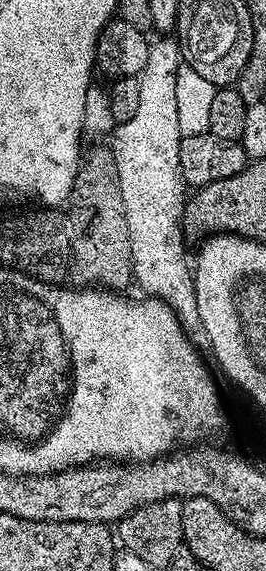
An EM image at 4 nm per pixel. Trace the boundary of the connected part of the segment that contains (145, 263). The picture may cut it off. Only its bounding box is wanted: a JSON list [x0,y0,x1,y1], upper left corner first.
[110,40,199,327]

